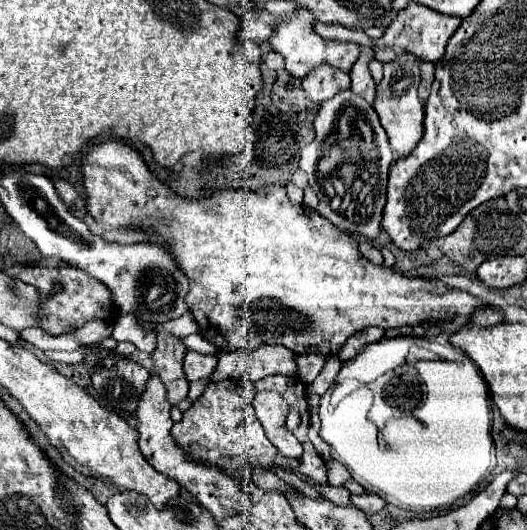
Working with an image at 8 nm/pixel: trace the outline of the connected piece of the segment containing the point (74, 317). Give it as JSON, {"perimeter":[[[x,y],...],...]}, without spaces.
{"perimeter":[[[26,266],[22,268],[22,272],[16,276],[18,280],[32,284],[38,288],[40,296],[48,296],[48,300],[42,304],[44,308],[44,320],[42,320],[42,328],[52,334],[64,334],[70,332],[74,328],[82,328],[84,322],[98,318],[98,320],[106,320],[108,324],[114,324],[116,320],[116,308],[112,306],[110,300],[110,292],[104,284],[100,284],[98,280],[90,278],[86,272],[80,272],[76,268],[62,268],[62,270],[52,270],[52,268],[42,268],[42,266]]]}

